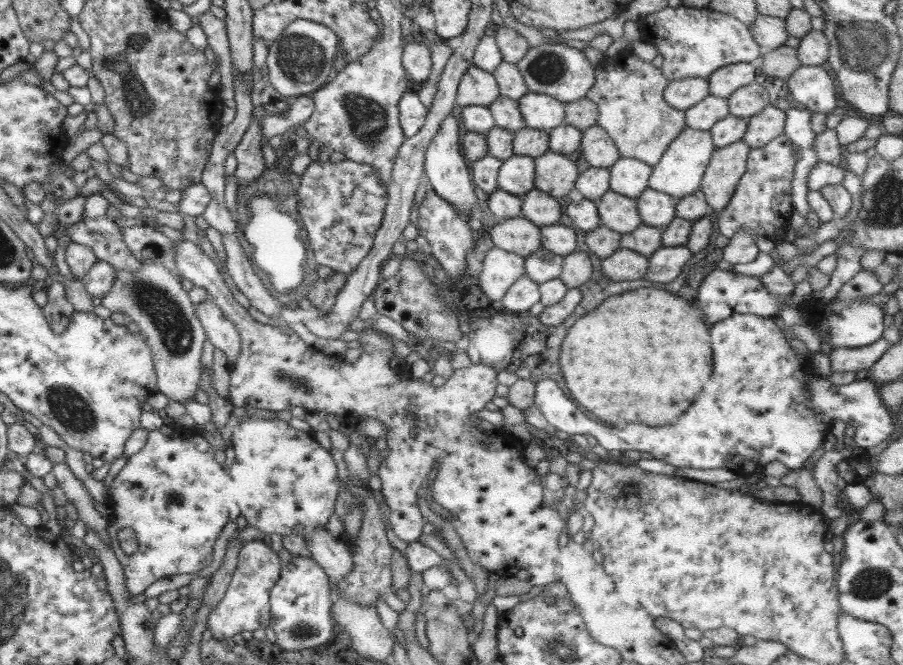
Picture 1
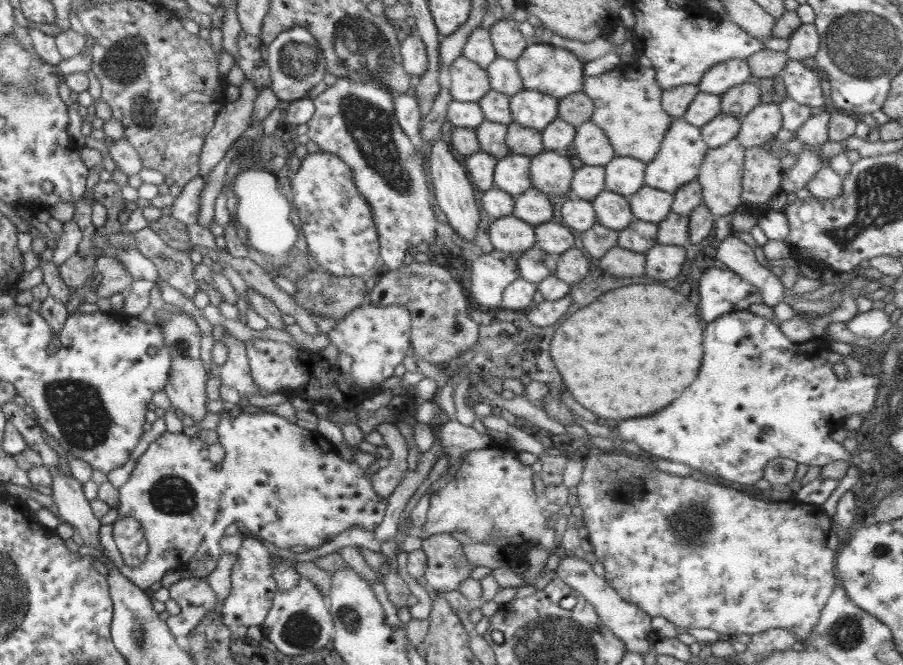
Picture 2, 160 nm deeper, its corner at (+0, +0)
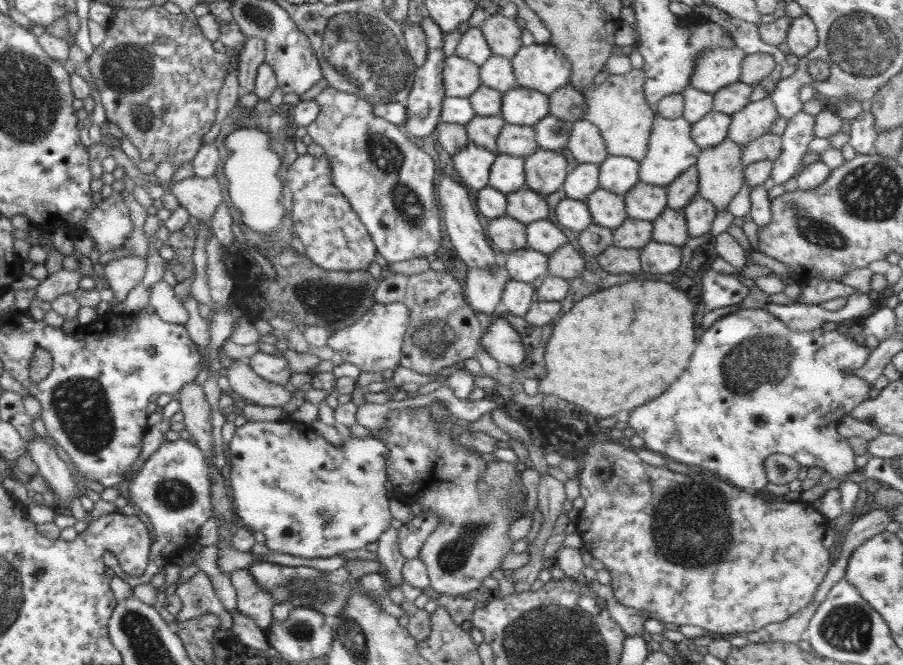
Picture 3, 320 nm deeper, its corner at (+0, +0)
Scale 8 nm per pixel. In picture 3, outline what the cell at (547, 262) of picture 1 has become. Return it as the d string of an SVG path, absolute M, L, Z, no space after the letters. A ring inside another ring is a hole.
M527 248L508 252L506 265L510 278L536 285L546 276L548 270L548 256Z

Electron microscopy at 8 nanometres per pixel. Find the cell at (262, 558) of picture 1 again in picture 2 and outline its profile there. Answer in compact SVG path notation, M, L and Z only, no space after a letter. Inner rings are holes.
M242 537L242 544L237 552L236 562L231 570L230 594L223 599L222 622L230 629L244 630L249 626L261 626L266 620L274 595L277 593L276 581L270 567L271 554L260 539Z

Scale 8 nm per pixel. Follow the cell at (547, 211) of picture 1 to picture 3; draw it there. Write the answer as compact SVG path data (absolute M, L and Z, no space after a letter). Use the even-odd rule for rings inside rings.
M523 187L505 196L508 199L506 215L518 220L518 223L528 225L549 216L547 198L540 193Z

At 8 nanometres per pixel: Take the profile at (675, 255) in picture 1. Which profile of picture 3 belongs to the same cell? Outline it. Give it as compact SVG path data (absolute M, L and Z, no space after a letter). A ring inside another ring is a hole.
M652 239L646 243L644 248L640 249L640 261L643 273L668 274L680 266L682 262L681 248Z

